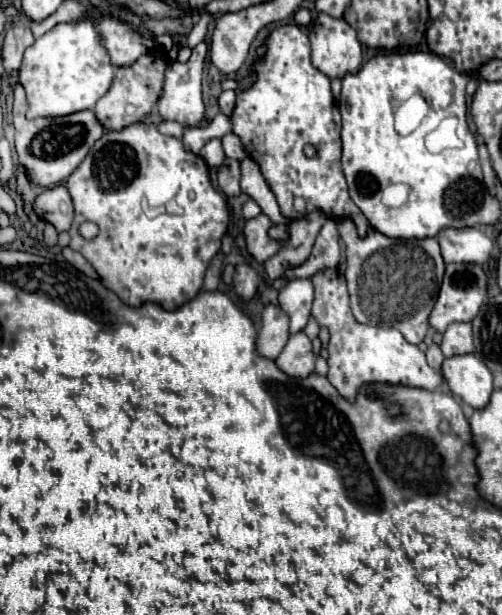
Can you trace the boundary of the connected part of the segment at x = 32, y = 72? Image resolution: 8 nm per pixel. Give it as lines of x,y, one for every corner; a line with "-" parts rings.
60,23
44,33
24,53
20,85
28,99
28,119
62,117
84,109
94,109
96,101
108,91
114,77
108,53
100,47
92,23

